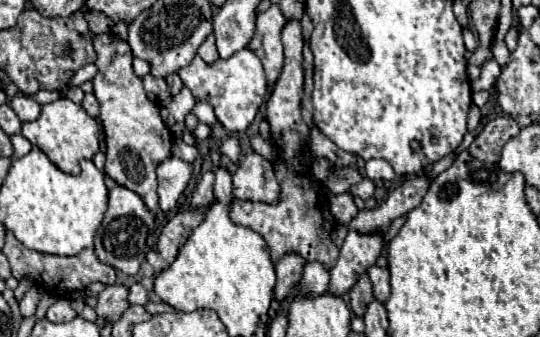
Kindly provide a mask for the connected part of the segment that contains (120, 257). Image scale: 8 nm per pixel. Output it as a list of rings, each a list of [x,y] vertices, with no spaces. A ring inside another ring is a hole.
[[[116,185],[114,189],[110,189],[106,215],[102,219],[102,227],[96,231],[94,237],[94,253],[106,265],[112,265],[114,269],[126,275],[136,275],[140,265],[146,261],[146,253],[148,253],[146,239],[150,231],[154,231],[154,217],[144,205],[144,201],[134,191]]]

